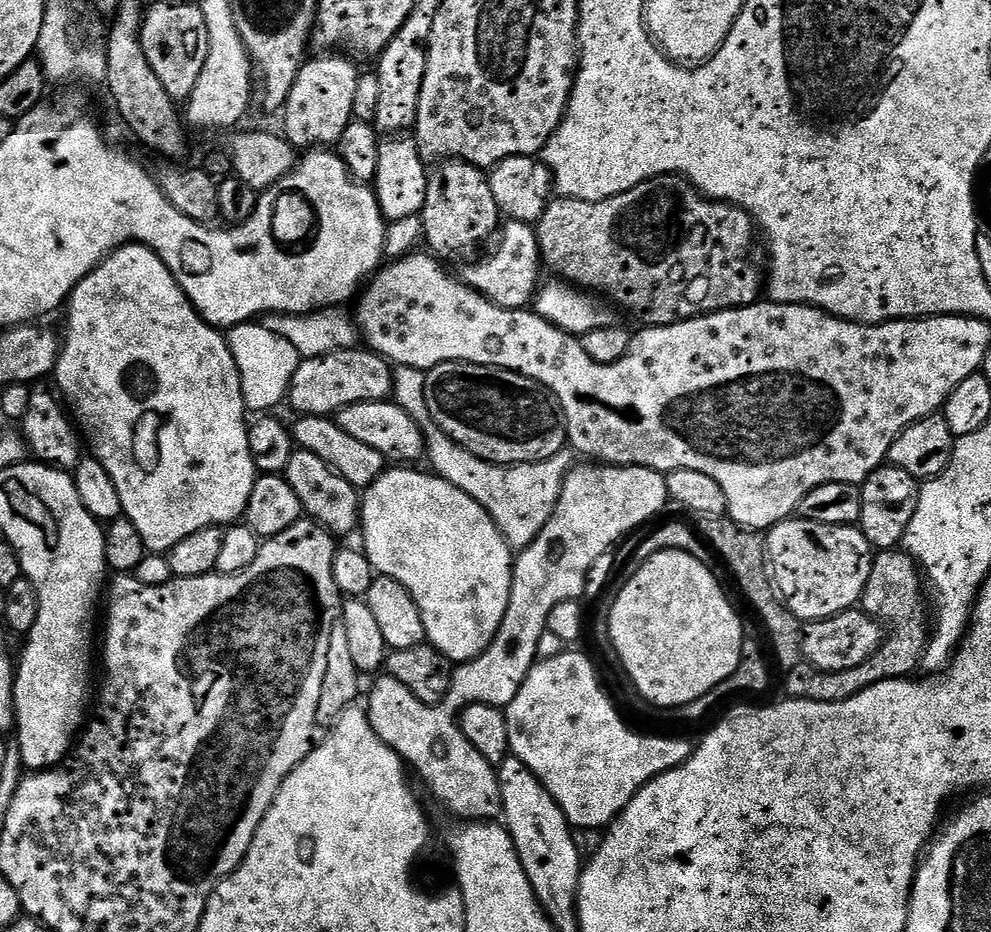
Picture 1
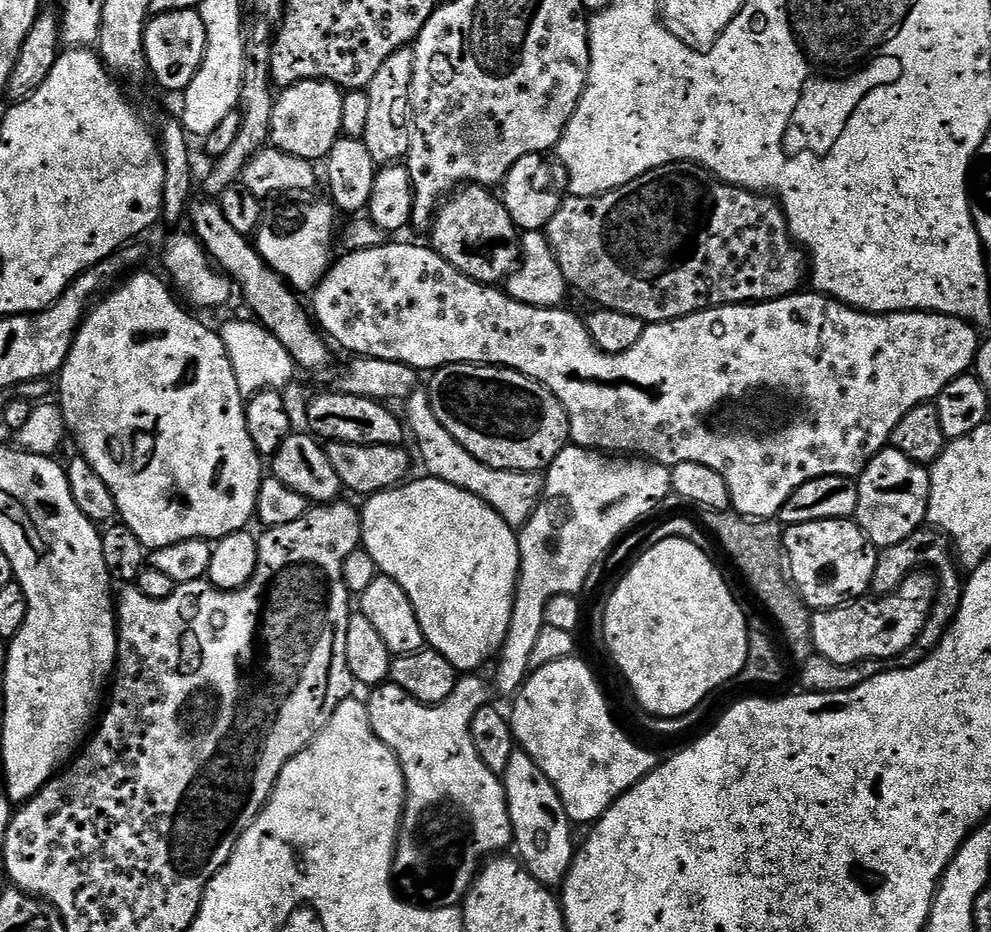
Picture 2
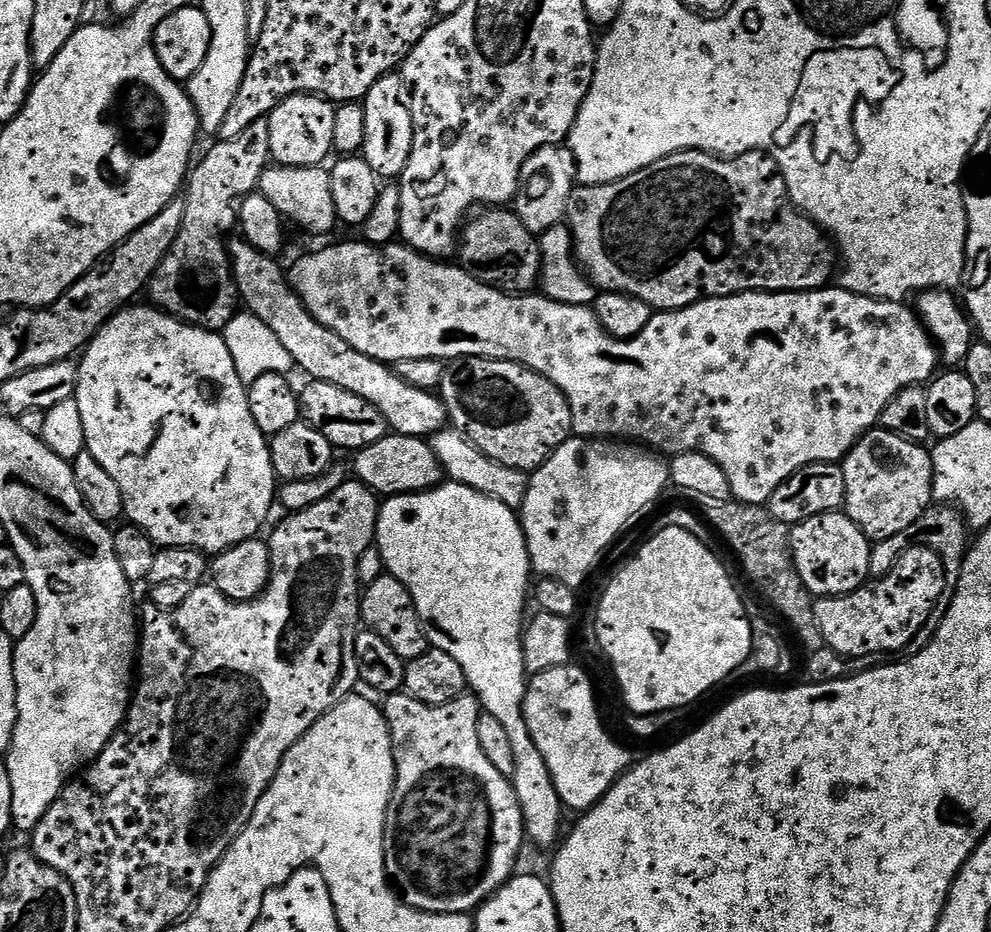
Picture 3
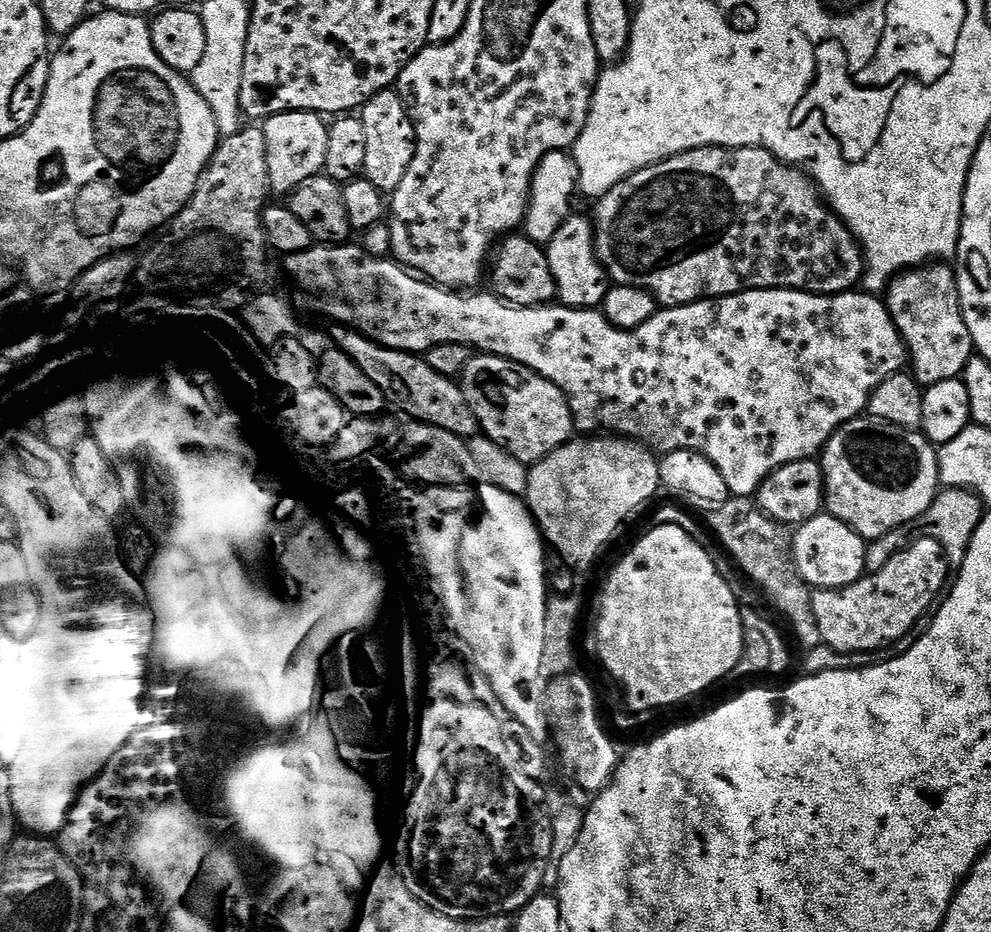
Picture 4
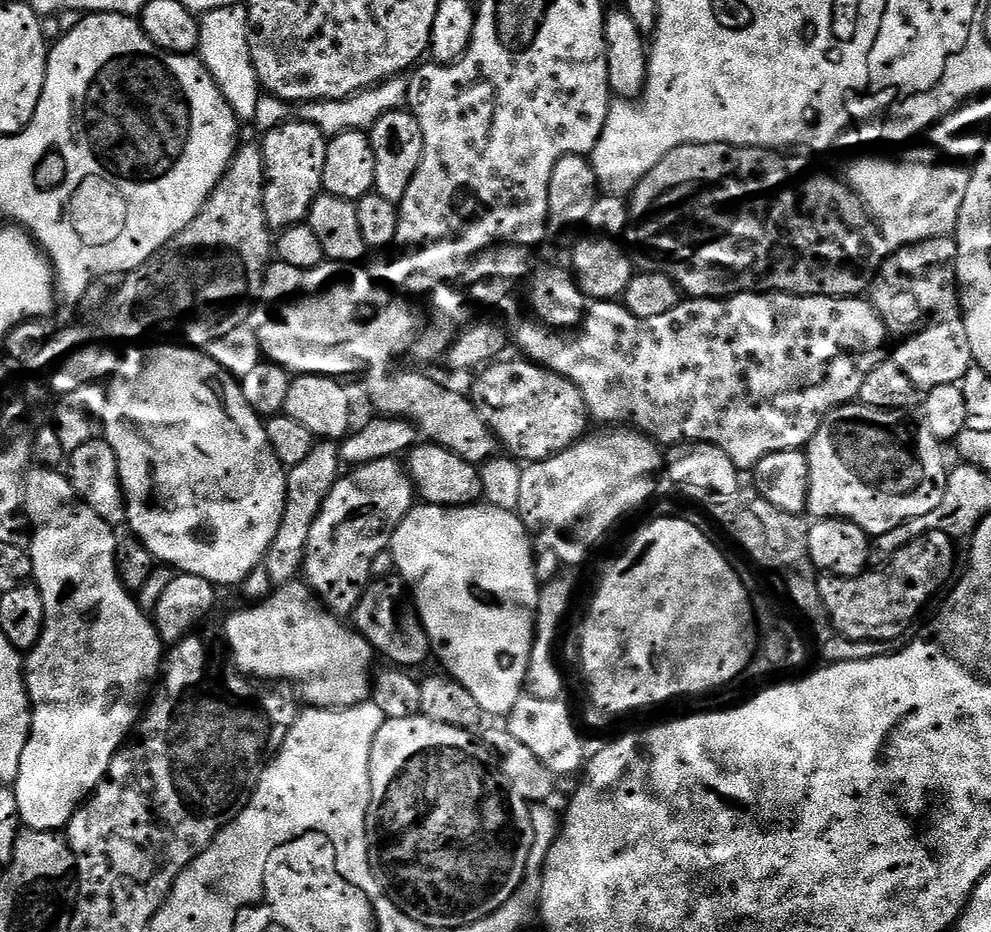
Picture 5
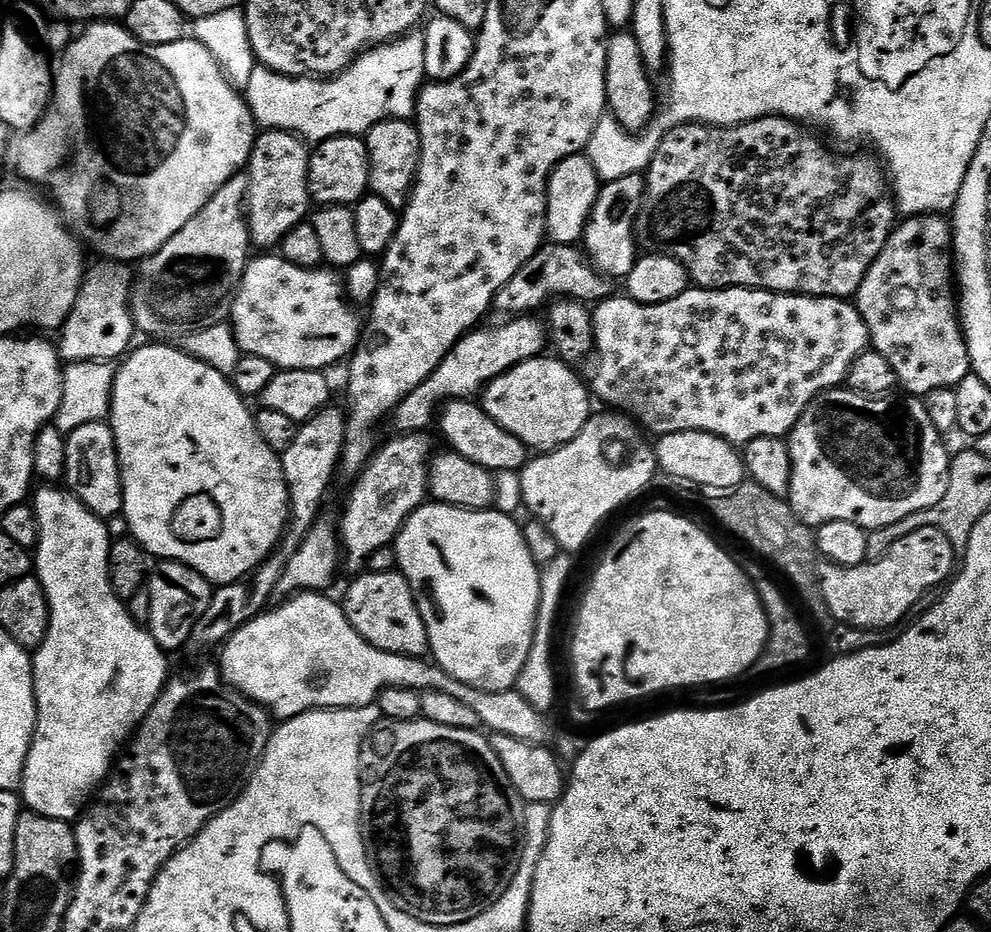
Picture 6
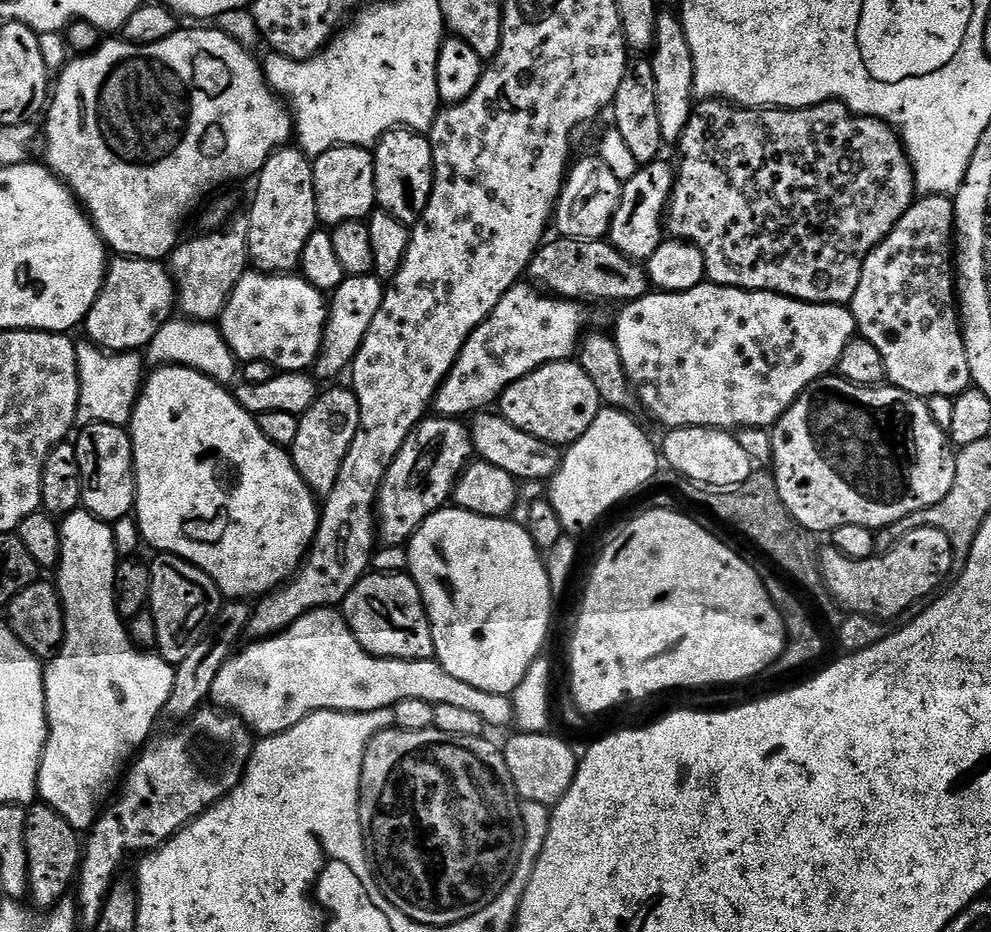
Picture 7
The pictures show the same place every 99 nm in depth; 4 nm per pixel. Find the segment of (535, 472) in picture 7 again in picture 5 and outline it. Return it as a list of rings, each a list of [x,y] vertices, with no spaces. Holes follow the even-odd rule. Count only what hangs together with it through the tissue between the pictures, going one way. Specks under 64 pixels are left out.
[[[396,372],[393,376],[380,376],[377,380],[372,380],[368,384],[368,400],[376,407],[375,411],[381,416],[394,416],[398,420],[410,420],[416,425],[419,435],[427,438],[431,443],[442,446],[458,458],[466,462],[483,466],[488,460],[497,455],[498,441],[496,436],[486,426],[486,422],[478,414],[478,410],[473,406],[471,399],[460,392],[455,392],[452,388],[443,388],[436,380],[431,380],[428,376],[423,376],[420,372]]]

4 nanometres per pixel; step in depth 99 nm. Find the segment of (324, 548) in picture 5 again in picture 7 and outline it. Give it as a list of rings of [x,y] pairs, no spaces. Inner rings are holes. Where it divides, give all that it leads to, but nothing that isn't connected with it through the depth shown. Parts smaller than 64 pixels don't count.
[[[456,418],[421,420],[406,438],[402,450],[398,450],[394,462],[388,467],[384,480],[380,484],[380,494],[376,497],[379,539],[389,548],[407,545],[424,520],[433,516],[452,500],[452,491],[456,489],[456,479],[468,467],[473,456],[472,433],[467,423]]]

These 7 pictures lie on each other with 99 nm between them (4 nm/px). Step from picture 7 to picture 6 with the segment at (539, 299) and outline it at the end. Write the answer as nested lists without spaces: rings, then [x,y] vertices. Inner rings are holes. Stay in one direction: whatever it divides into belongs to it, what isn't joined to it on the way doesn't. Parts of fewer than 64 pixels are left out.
[[[532,316],[513,318],[506,324],[496,324],[492,328],[477,327],[463,336],[448,352],[447,358],[438,366],[434,374],[400,405],[395,413],[397,433],[424,434],[428,427],[435,425],[438,413],[445,402],[472,400],[479,397],[490,382],[527,360],[541,355],[546,348],[546,328]]]

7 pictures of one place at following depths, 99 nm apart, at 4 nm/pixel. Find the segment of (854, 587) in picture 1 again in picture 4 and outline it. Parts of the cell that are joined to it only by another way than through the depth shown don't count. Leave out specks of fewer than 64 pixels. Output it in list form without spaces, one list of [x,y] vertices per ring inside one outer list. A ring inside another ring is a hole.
[[[827,514],[810,518],[792,536],[792,559],[800,577],[813,590],[845,588],[858,582],[868,568],[867,553],[868,544],[850,525]]]

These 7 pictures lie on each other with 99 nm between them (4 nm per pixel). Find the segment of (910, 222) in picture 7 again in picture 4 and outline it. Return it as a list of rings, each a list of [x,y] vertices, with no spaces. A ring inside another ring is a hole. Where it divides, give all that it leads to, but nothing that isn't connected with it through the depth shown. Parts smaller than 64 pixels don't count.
[[[929,262],[893,276],[886,289],[886,303],[894,326],[900,331],[904,345],[908,348],[910,368],[920,385],[927,386],[963,377],[964,367],[966,362],[970,362],[974,349],[970,330],[966,330],[966,318],[962,314],[956,270],[951,263]]]

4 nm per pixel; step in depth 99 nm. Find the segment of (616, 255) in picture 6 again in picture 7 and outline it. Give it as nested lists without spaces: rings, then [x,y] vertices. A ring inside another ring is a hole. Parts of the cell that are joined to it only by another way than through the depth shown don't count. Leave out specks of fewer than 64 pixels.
[[[664,158],[653,160],[636,171],[634,178],[623,181],[618,208],[607,234],[607,239],[622,255],[637,262],[647,262],[650,254],[658,250],[662,242],[662,217],[668,207],[668,199],[672,197],[673,187],[674,168]]]

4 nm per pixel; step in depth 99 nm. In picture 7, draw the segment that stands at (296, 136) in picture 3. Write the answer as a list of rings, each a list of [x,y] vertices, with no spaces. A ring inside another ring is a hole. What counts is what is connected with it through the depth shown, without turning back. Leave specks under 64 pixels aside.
[[[285,146],[272,152],[270,158],[260,167],[258,175],[255,177],[256,197],[252,200],[252,213],[248,216],[248,228],[246,227],[246,235],[248,237],[248,259],[261,272],[269,274],[288,274],[300,267],[300,255],[306,246],[306,242],[310,238],[310,234],[317,231],[318,221],[316,219],[316,195],[314,194],[314,174],[312,173],[313,161],[305,156],[296,146]]]

